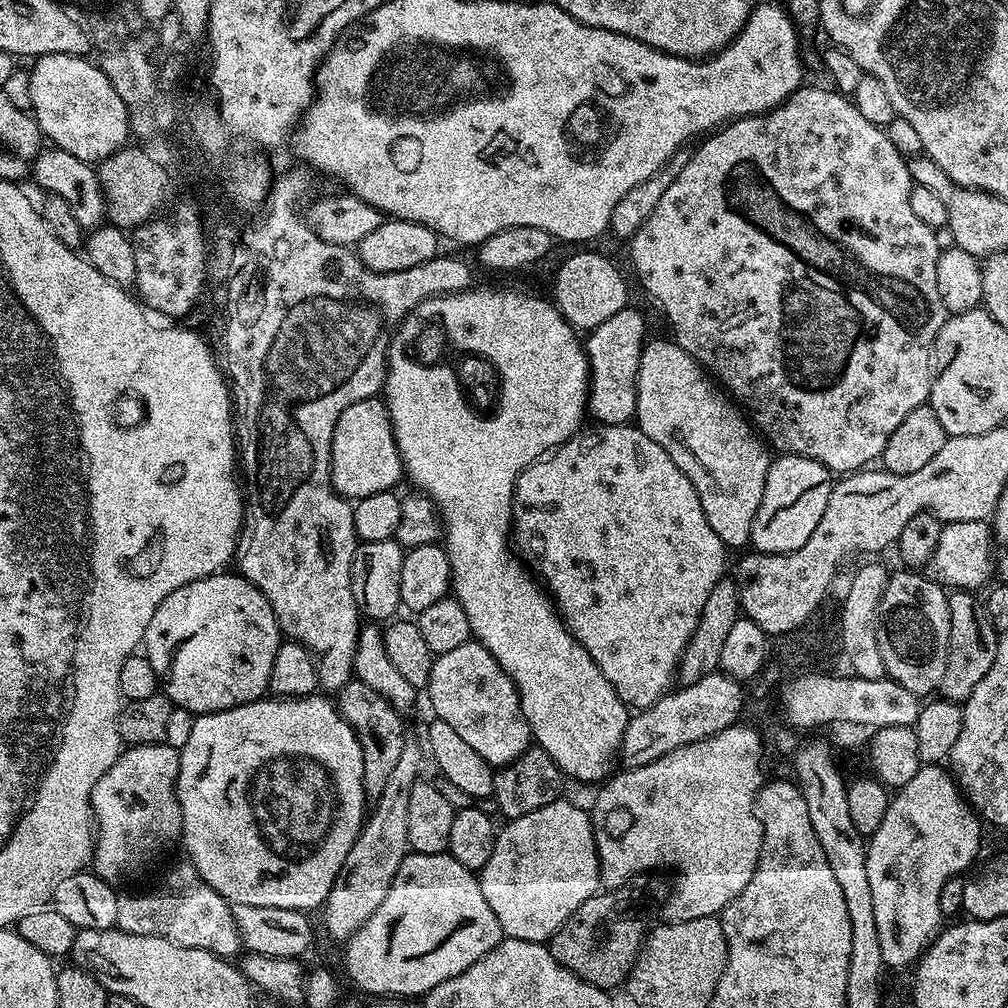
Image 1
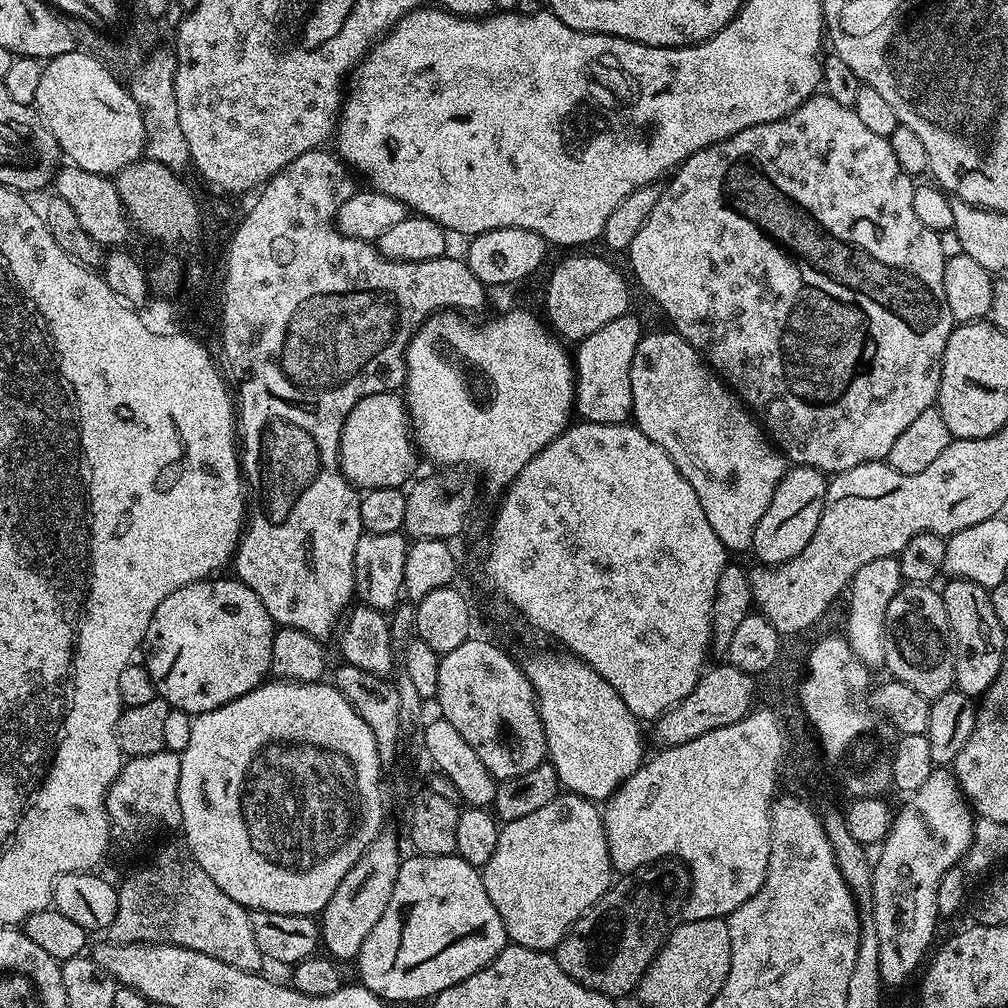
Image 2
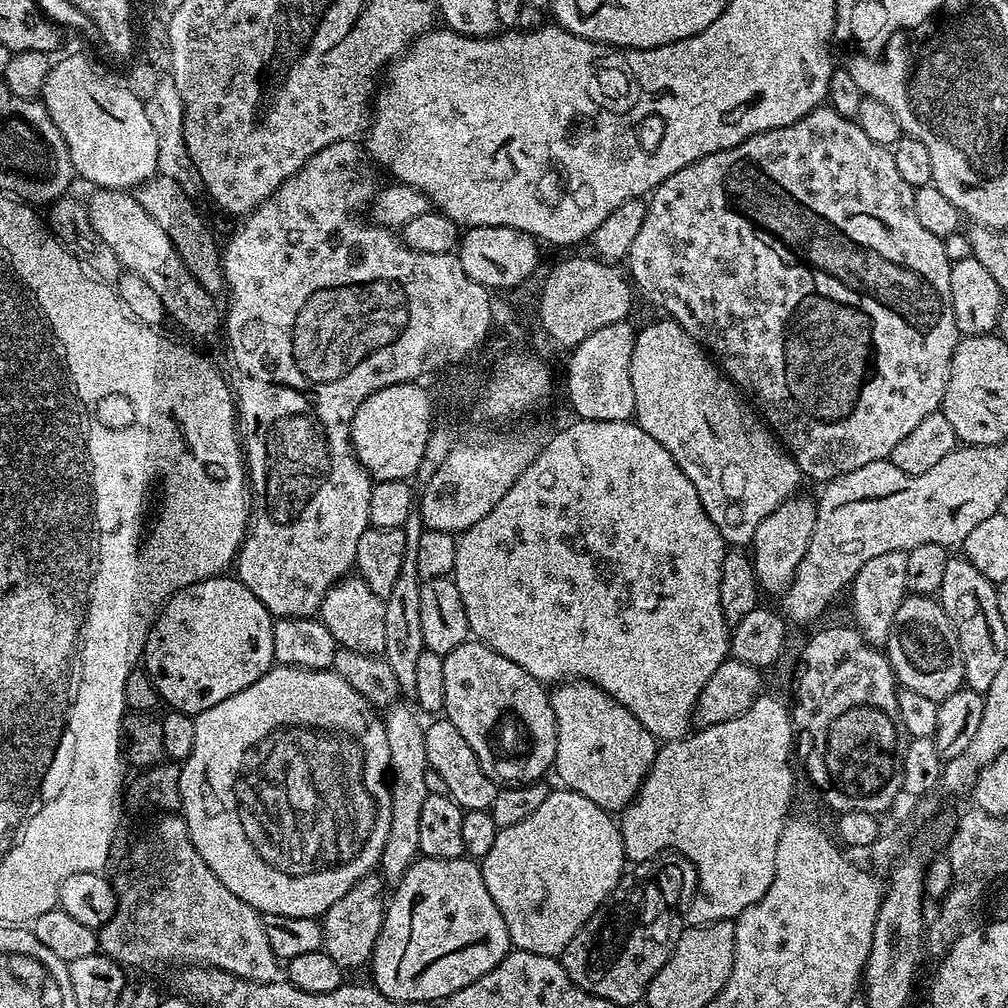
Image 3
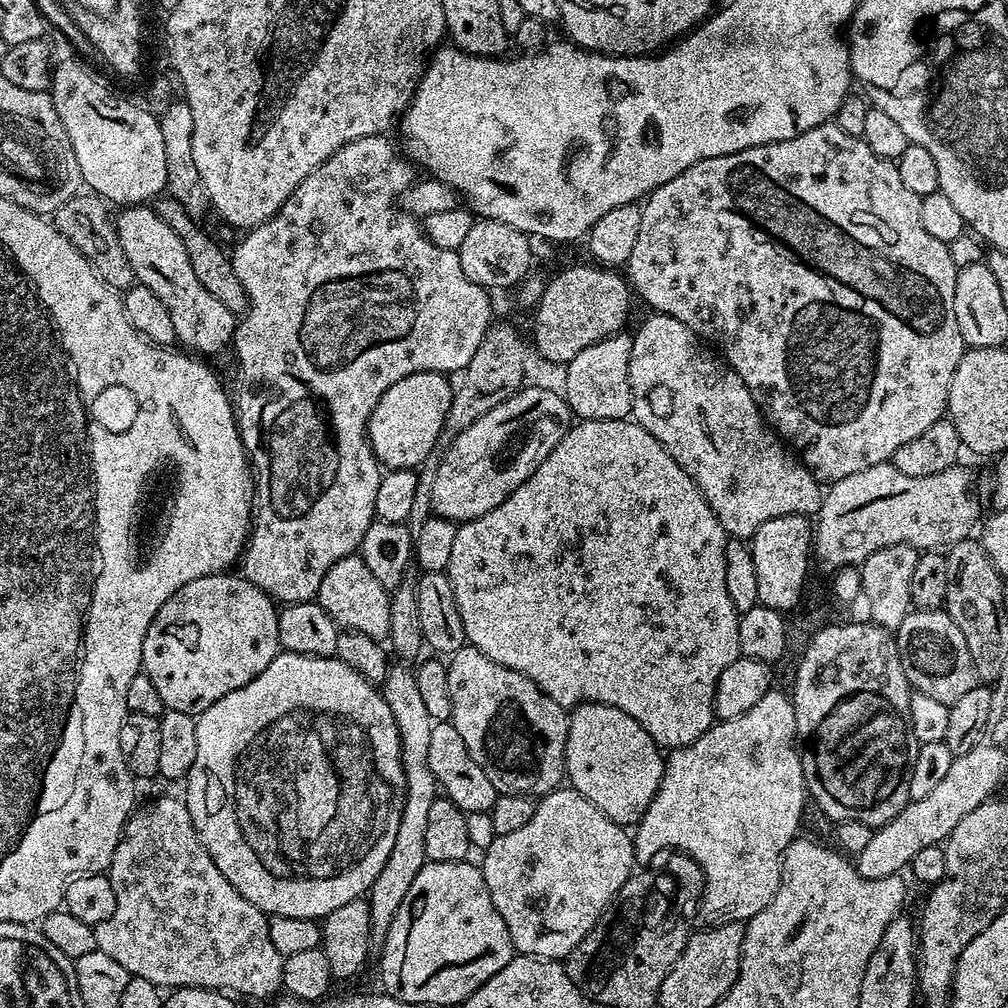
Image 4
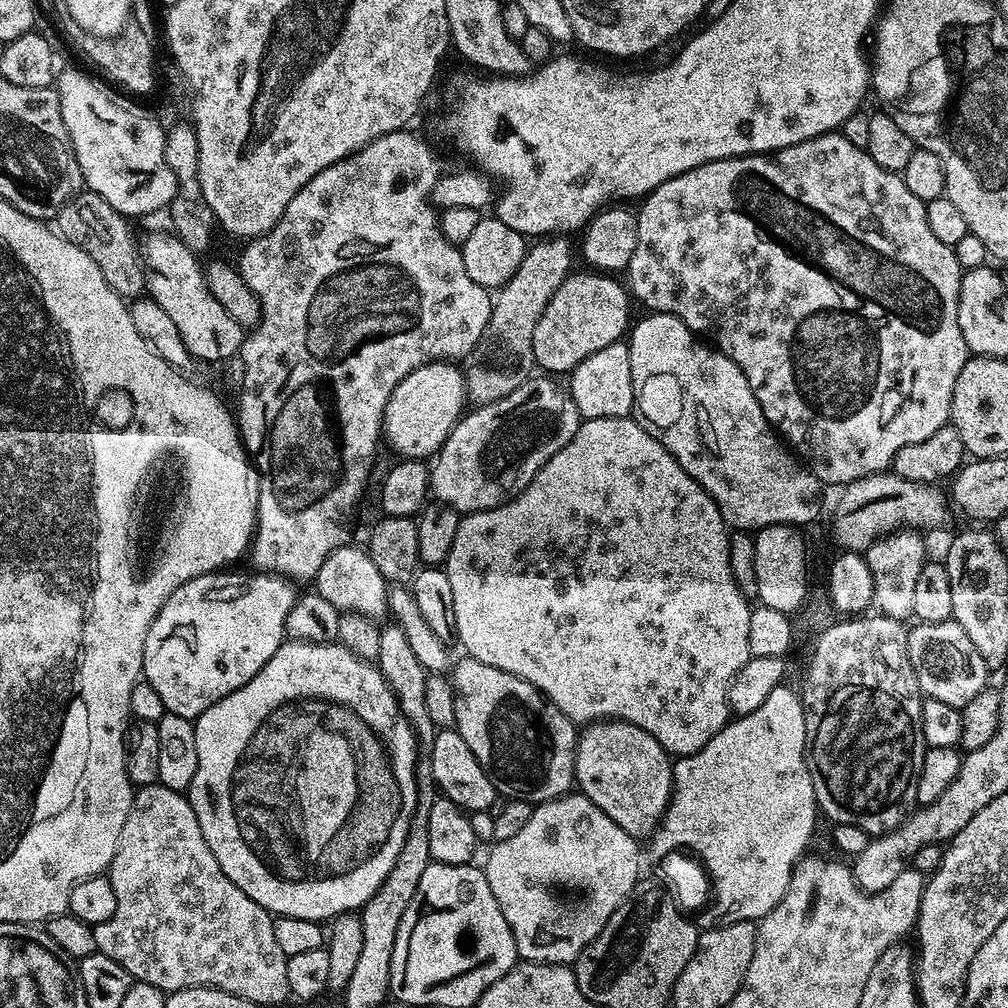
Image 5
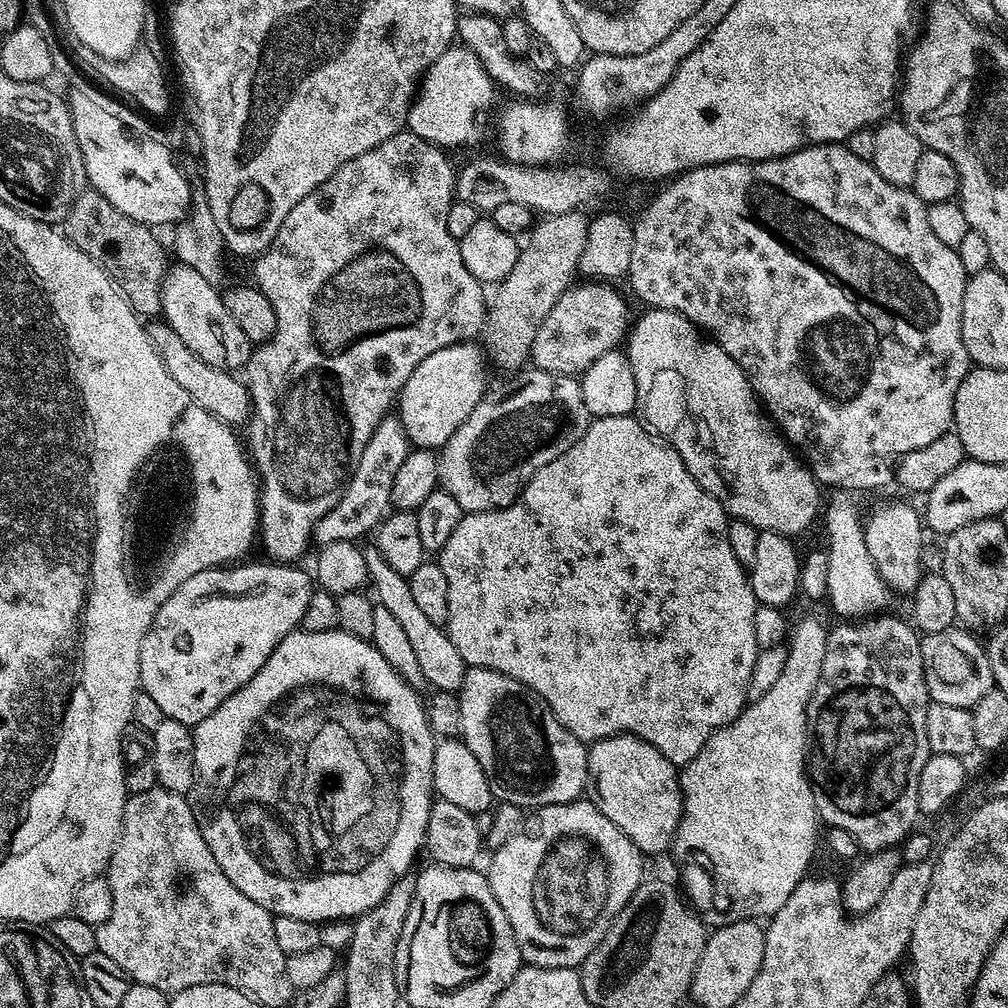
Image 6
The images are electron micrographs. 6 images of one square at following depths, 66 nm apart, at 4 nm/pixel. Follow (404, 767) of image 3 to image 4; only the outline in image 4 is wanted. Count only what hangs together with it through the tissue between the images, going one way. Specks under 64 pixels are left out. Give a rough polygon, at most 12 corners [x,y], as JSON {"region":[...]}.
{"region":[[415,671],[382,682],[398,726],[406,790],[398,835],[366,893],[371,943],[383,945],[418,870],[438,799],[434,721]]}

